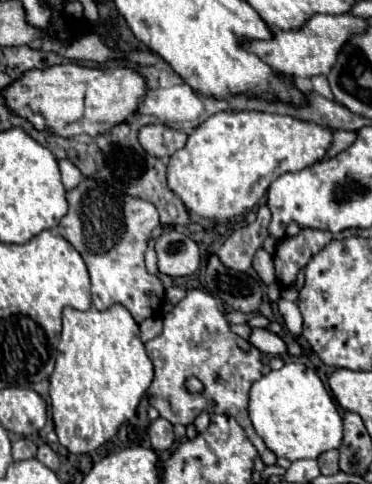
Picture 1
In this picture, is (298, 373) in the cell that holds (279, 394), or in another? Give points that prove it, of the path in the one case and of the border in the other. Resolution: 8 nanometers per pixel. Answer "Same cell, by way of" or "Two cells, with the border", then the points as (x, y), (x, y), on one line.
Same cell, by way of (293, 394)

